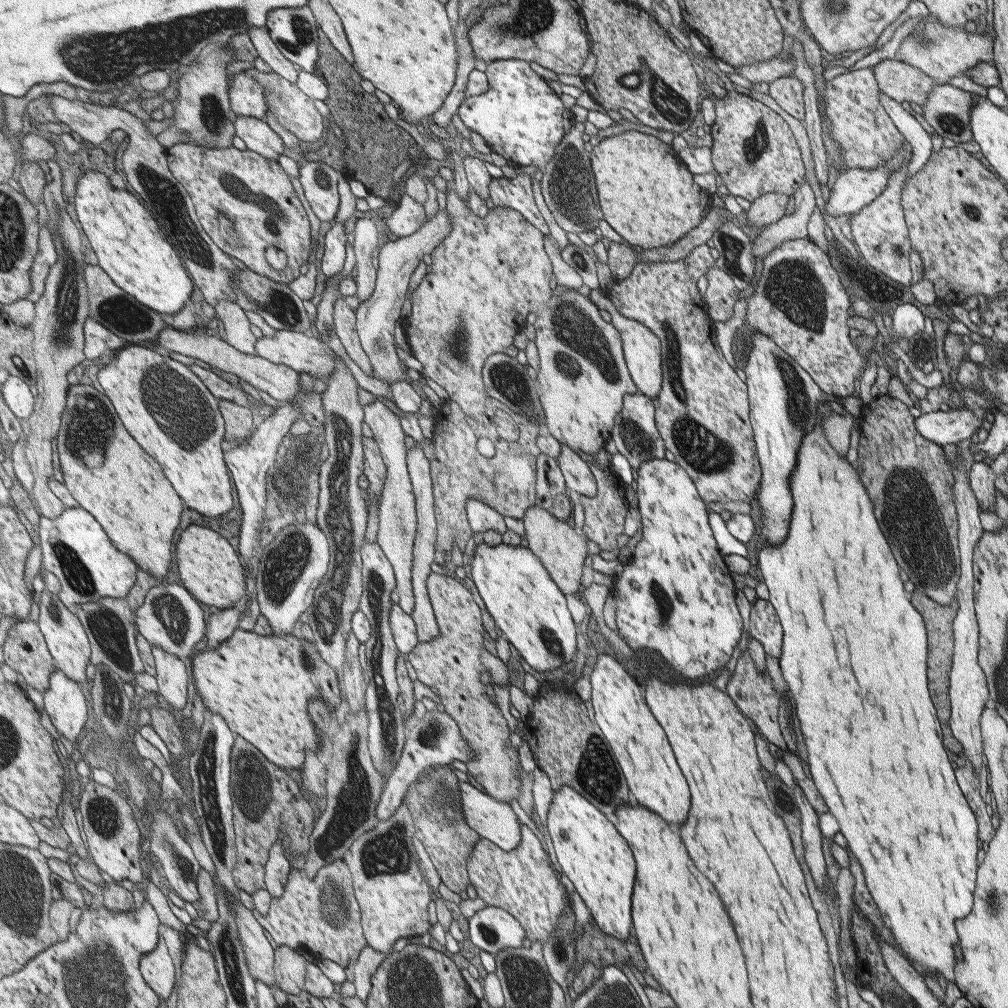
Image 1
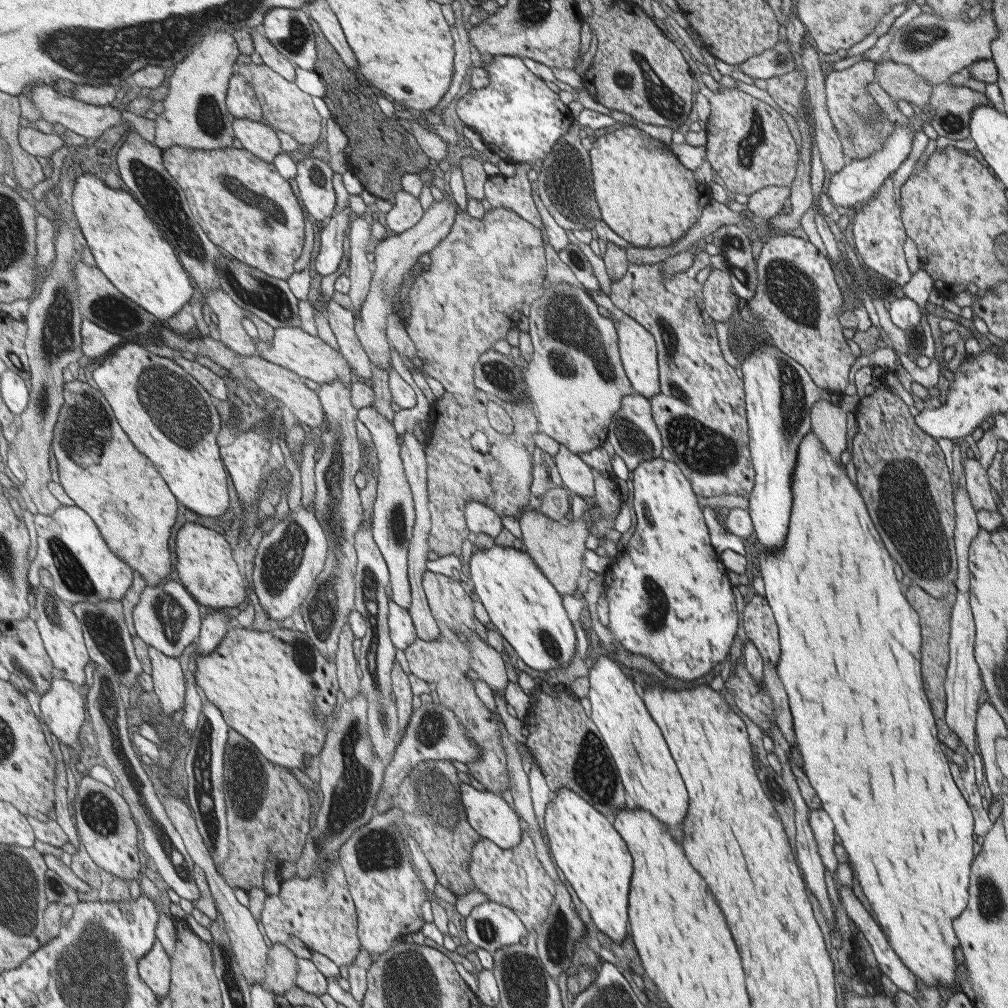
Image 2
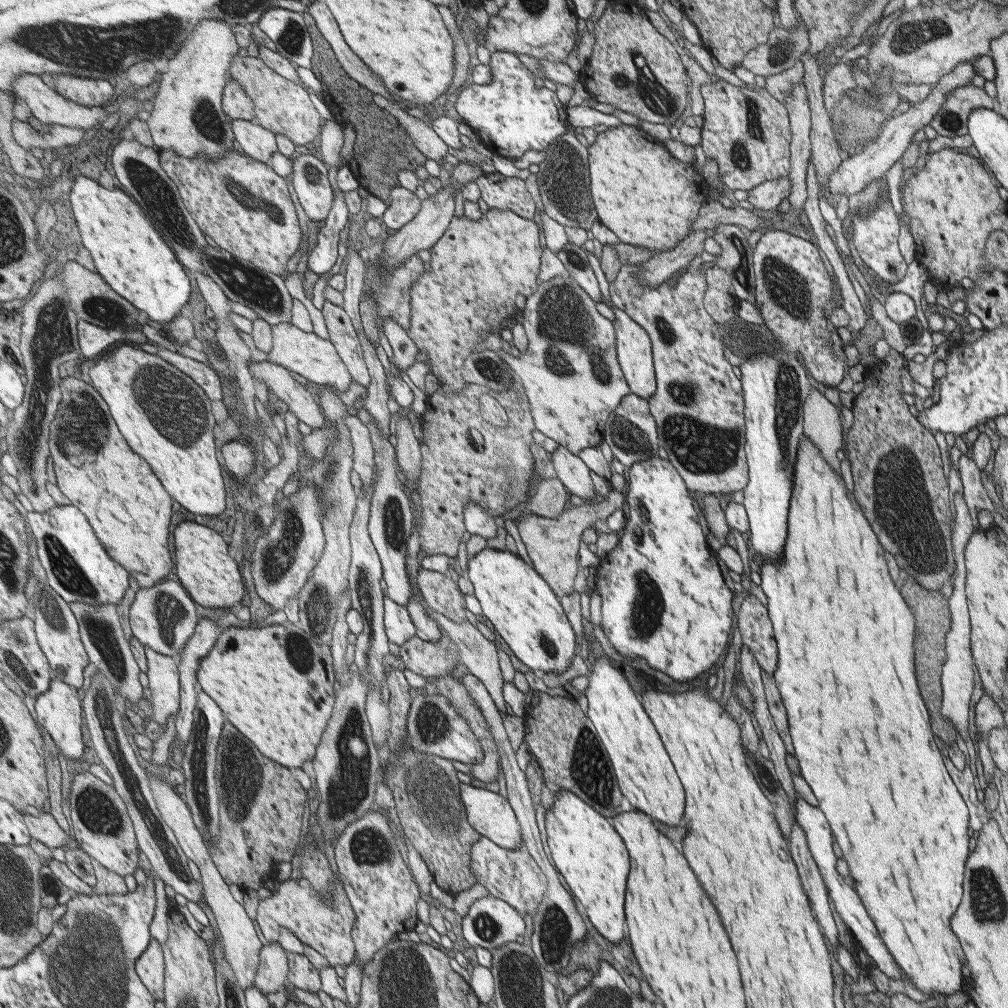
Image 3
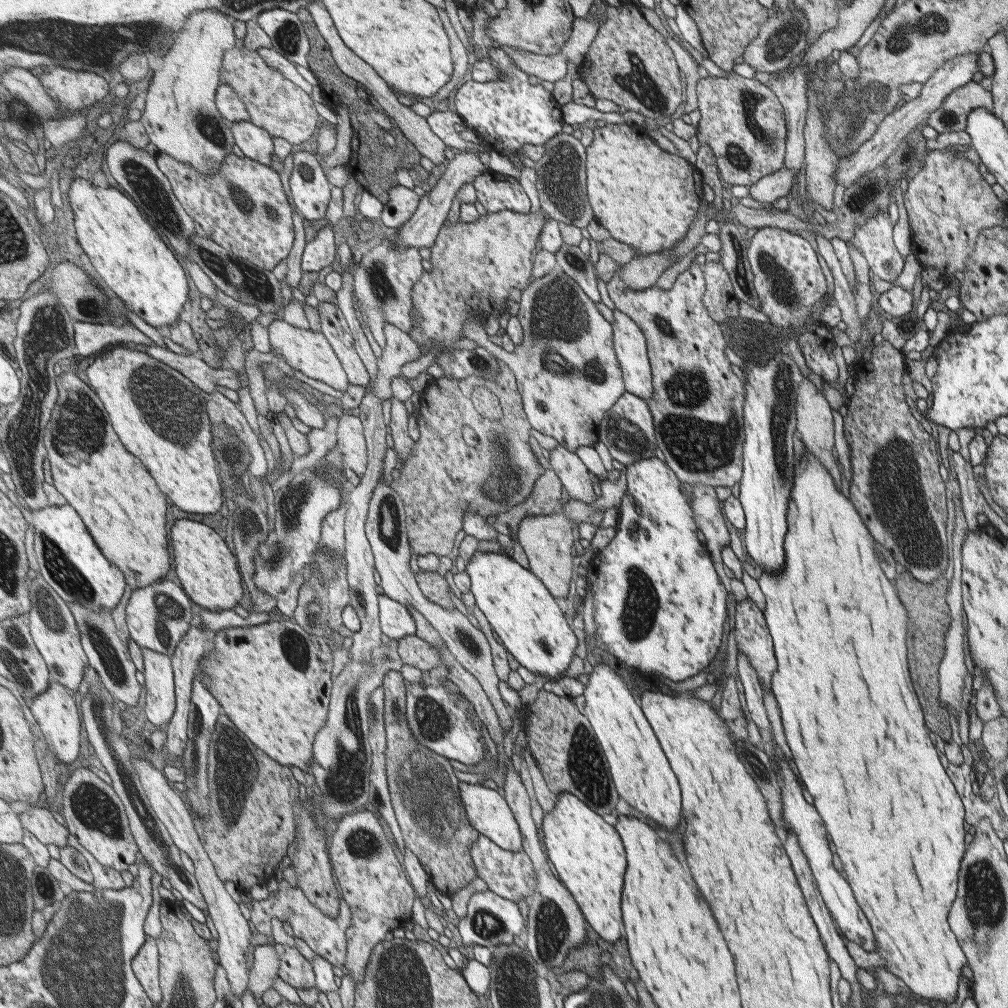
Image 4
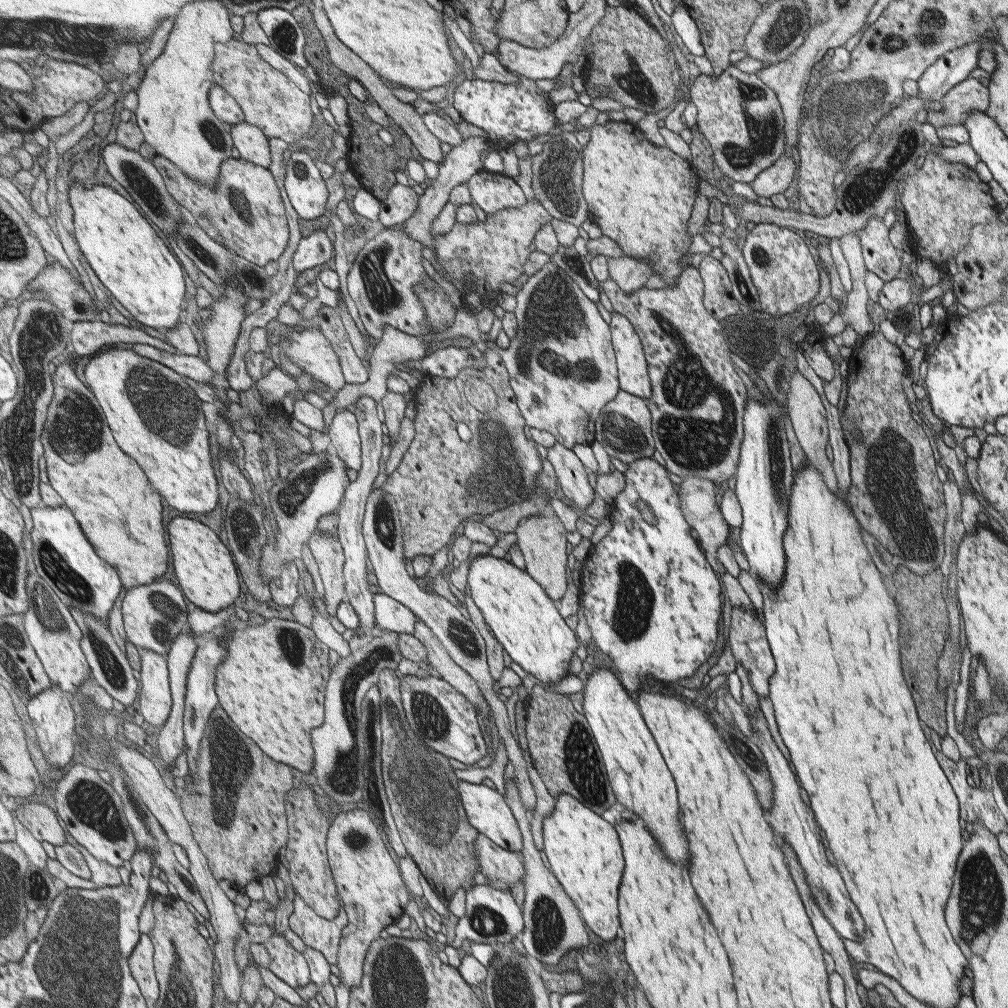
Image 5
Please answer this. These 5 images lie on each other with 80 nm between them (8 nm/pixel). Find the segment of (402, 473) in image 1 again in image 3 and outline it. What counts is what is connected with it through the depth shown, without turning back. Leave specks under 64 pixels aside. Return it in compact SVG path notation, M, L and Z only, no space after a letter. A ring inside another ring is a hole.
M363 408L354 413L369 428L376 450L376 467L379 468L379 472L376 472L376 486L374 495L371 497L369 533L383 563L384 581L387 588L385 591L386 596L403 606L407 606L414 599L414 586L409 576L408 564L405 561L408 556L406 543L410 536L409 523L412 516L407 494L405 494L405 482L401 482L399 474L397 474L400 464L397 458L396 446L393 446L388 436L381 432L381 426L375 420L375 416L371 416Z

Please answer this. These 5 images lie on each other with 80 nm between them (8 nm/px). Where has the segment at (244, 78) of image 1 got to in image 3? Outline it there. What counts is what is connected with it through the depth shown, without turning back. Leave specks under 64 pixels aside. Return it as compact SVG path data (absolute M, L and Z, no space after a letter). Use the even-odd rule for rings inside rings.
M233 78L224 90L223 108L233 120L253 121L256 118L255 101L247 94L243 85Z

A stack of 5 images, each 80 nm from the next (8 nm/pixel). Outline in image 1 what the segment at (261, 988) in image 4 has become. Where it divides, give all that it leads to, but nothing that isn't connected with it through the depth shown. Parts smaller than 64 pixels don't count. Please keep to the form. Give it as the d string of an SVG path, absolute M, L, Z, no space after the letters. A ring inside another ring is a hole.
M281 945L275 950L276 986L289 994L301 994L305 990L309 960L289 946Z

